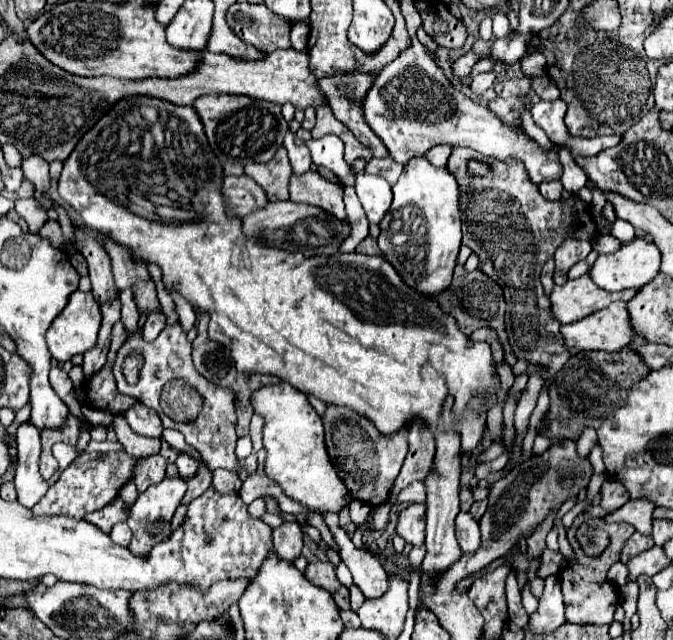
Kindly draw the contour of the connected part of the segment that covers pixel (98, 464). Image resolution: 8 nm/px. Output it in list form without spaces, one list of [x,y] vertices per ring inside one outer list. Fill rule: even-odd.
[[[82,452],[66,470],[62,470],[60,478],[50,486],[46,496],[32,508],[32,512],[36,516],[62,514],[62,516],[72,516],[82,520],[88,512],[108,506],[118,496],[120,488],[128,480],[132,480],[134,466],[136,466],[136,458],[128,454],[106,454],[104,458],[96,452]]]

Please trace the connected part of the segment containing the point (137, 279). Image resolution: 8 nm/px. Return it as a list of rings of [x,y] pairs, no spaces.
[[[104,238],[106,242],[106,252],[112,260],[112,272],[114,272],[114,282],[118,290],[132,290],[134,300],[138,304],[140,314],[150,314],[154,310],[160,310],[160,302],[156,296],[156,286],[148,278],[144,266],[136,266],[132,262],[132,256],[128,248]]]

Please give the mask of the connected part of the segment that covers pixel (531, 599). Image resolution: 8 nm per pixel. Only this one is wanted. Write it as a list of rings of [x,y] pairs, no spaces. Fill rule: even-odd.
[[[529,583],[521,591],[521,598],[522,604],[529,615],[536,611],[539,600],[531,593]]]

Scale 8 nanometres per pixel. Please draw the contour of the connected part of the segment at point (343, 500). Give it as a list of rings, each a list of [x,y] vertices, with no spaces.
[[[278,382],[258,388],[250,402],[254,412],[264,418],[262,436],[264,448],[268,450],[266,474],[282,486],[284,494],[320,514],[340,512],[340,508],[348,506],[350,496],[326,450],[324,424],[306,394],[294,390],[294,386],[286,382]]]

